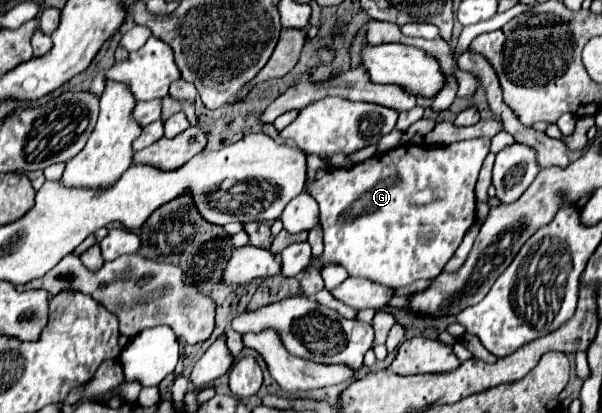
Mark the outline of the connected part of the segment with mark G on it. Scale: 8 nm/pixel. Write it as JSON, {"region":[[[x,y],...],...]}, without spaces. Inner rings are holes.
{"region":[[[489,139],[457,141],[457,143],[451,143],[447,147],[429,147],[429,145],[423,145],[423,147],[395,147],[395,149],[387,151],[387,153],[379,153],[379,155],[375,155],[375,157],[363,161],[363,163],[351,165],[347,169],[319,171],[315,185],[307,185],[307,191],[319,203],[321,225],[323,225],[323,243],[325,243],[325,249],[323,249],[321,257],[319,259],[313,259],[315,269],[317,271],[323,271],[329,265],[341,265],[341,267],[347,269],[347,273],[351,277],[373,279],[373,281],[377,281],[381,285],[387,285],[387,287],[393,287],[393,289],[411,285],[417,279],[435,279],[443,271],[445,263],[453,257],[453,253],[457,251],[457,247],[461,245],[465,231],[475,223],[475,183],[477,183],[481,163],[487,157],[487,153],[489,153]],[[363,219],[367,219],[367,227],[359,227],[363,223]]]}

